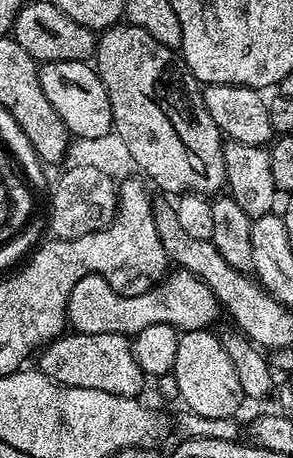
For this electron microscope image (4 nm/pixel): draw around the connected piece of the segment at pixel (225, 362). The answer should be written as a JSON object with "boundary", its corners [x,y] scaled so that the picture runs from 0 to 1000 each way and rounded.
{"boundary":[[[635,721],[614,734],[587,814],[604,828],[608,869],[638,893],[689,913],[802,910],[836,880],[823,832],[795,810],[795,793],[778,777],[741,771],[741,736],[717,721]]]}

